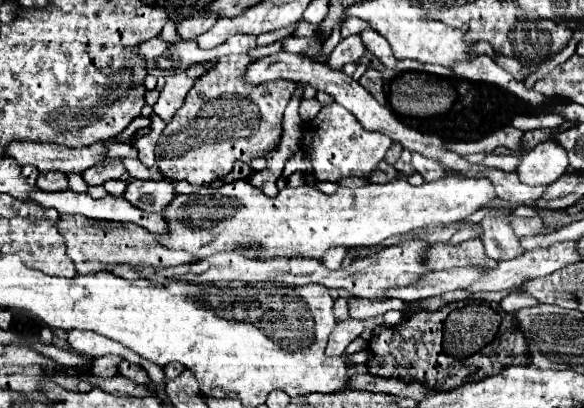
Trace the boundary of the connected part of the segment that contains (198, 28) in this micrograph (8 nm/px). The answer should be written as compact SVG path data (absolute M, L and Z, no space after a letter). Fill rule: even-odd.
M202 17L202 19L186 19L186 21L180 21L178 23L178 35L182 39L196 39L198 35L206 33L214 23L216 23L218 17Z

